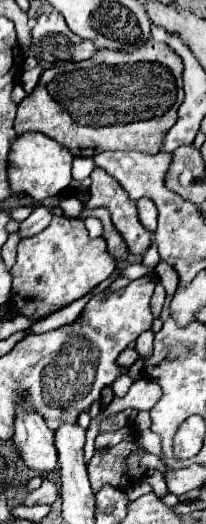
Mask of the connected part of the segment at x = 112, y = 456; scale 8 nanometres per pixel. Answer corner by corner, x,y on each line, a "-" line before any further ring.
130,435
124,443
112,447
110,451
96,451
88,463
88,475
94,493
98,493
104,483
110,483
118,489
136,485
140,477
144,477
144,469
140,467
142,455
144,451
138,449
136,435

